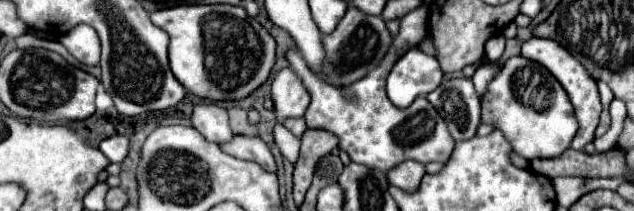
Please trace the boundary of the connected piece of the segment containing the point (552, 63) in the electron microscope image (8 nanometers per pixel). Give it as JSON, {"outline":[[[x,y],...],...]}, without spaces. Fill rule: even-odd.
{"outline":[[[531,37],[529,41],[523,43],[523,51],[521,55],[525,59],[537,61],[541,63],[545,69],[549,69],[553,73],[553,77],[557,77],[557,81],[563,85],[563,89],[567,91],[573,107],[575,107],[575,117],[579,121],[579,131],[571,143],[573,149],[583,149],[587,143],[591,143],[595,139],[595,129],[599,123],[599,115],[601,115],[601,101],[599,101],[599,91],[597,91],[597,83],[595,79],[587,73],[587,69],[565,49],[561,47],[557,41],[553,39],[539,39],[539,37]]]}

